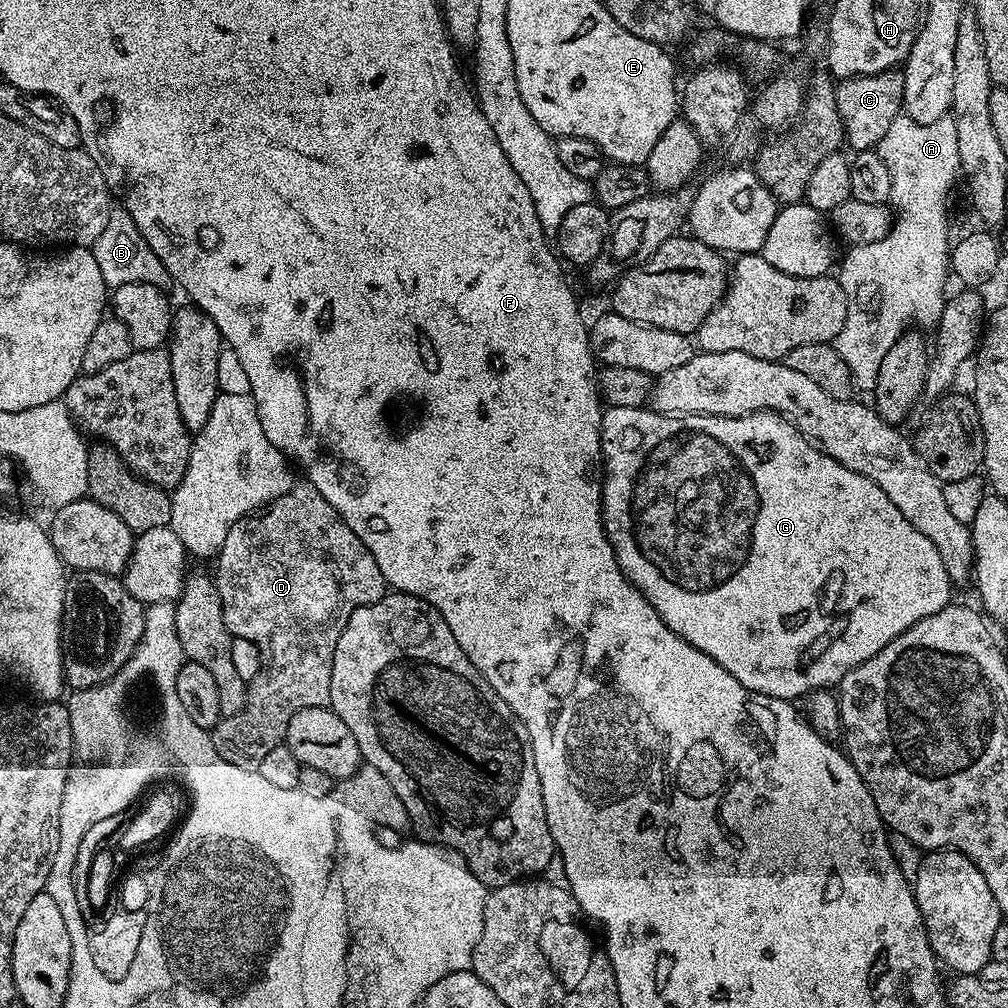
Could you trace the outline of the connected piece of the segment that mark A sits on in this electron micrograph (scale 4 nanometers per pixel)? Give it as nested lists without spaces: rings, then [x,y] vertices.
[[[908,115],[897,116],[886,130],[886,138],[878,145],[878,153],[886,169],[890,170],[893,189],[912,188],[904,200],[904,209],[898,212],[889,229],[879,240],[849,247],[848,253],[838,264],[838,279],[846,294],[846,322],[837,334],[834,347],[842,354],[842,362],[850,366],[852,383],[857,389],[875,389],[878,366],[886,358],[886,350],[898,342],[900,335],[913,320],[920,330],[935,329],[946,303],[944,283],[950,280],[950,239],[948,240],[948,216],[944,213],[944,199],[956,172],[961,171],[958,158],[958,134],[950,118],[935,120],[929,124],[914,122]]]

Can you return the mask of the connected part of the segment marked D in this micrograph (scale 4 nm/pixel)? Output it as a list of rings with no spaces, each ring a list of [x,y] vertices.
[[[307,482],[293,483],[292,489],[286,494],[274,498],[263,508],[251,512],[249,516],[243,516],[238,522],[234,522],[234,526],[230,526],[230,534],[226,534],[226,542],[222,542],[222,550],[220,555],[215,557],[214,564],[216,564],[216,572],[214,571],[216,589],[222,598],[222,614],[228,631],[233,636],[250,638],[250,642],[254,642],[254,646],[258,646],[258,650],[262,654],[262,666],[255,678],[248,681],[248,693],[242,710],[238,710],[238,714],[233,716],[223,717],[217,722],[216,727],[211,729],[212,741],[218,754],[222,754],[222,758],[226,758],[226,762],[239,768],[251,769],[253,766],[260,765],[262,758],[266,758],[266,754],[270,754],[270,750],[274,750],[274,746],[285,743],[290,718],[294,718],[294,714],[298,714],[298,710],[329,707],[330,674],[332,673],[332,659],[334,658],[334,650],[338,646],[338,638],[342,634],[350,614],[354,614],[356,608],[363,608],[367,604],[376,604],[382,600],[386,595],[386,585],[382,578],[382,570],[378,570],[378,562],[374,562],[374,554],[370,554],[370,550],[366,550],[362,538],[358,538],[358,534],[354,534],[354,530],[350,530],[350,526],[346,526],[346,522],[340,517],[338,510],[334,510],[334,506],[330,506],[330,502],[326,502],[326,498],[322,498],[322,494],[318,494],[316,487]]]

